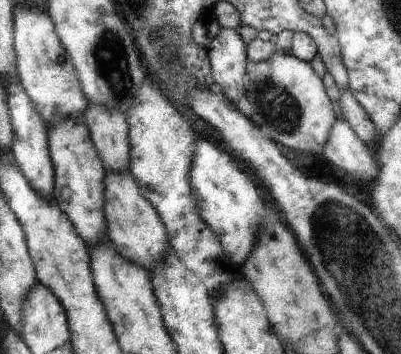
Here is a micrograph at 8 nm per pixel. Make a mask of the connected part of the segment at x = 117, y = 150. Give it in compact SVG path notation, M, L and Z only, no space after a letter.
M90 104L82 115L104 167L110 172L128 171L131 167L131 127L127 115L96 104Z

